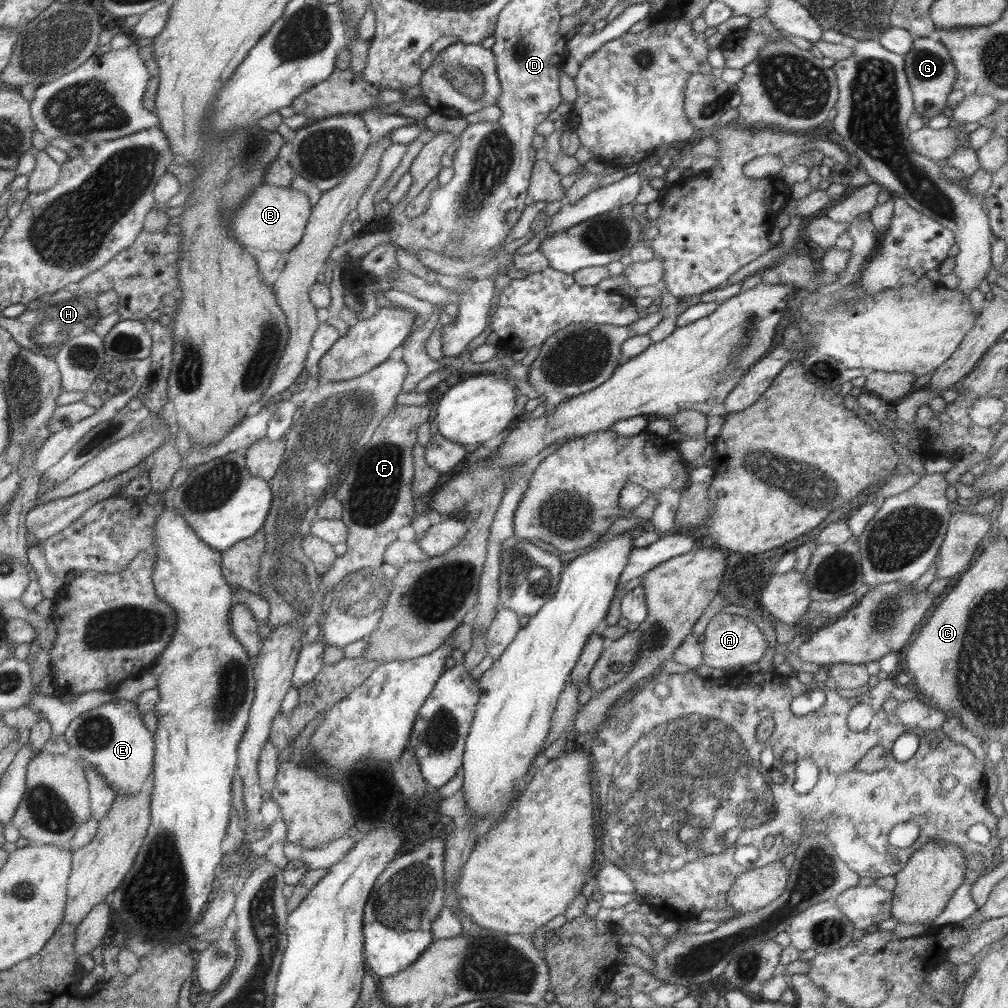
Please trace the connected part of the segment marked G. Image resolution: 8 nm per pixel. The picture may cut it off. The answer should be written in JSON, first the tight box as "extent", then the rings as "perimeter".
{"extent":[903,37,955,117],"perimeter":[[[914,37],[913,46],[903,55],[904,71],[912,92],[912,103],[921,117],[934,117],[947,106],[947,94],[955,80],[955,65],[949,51],[937,39]]]}

